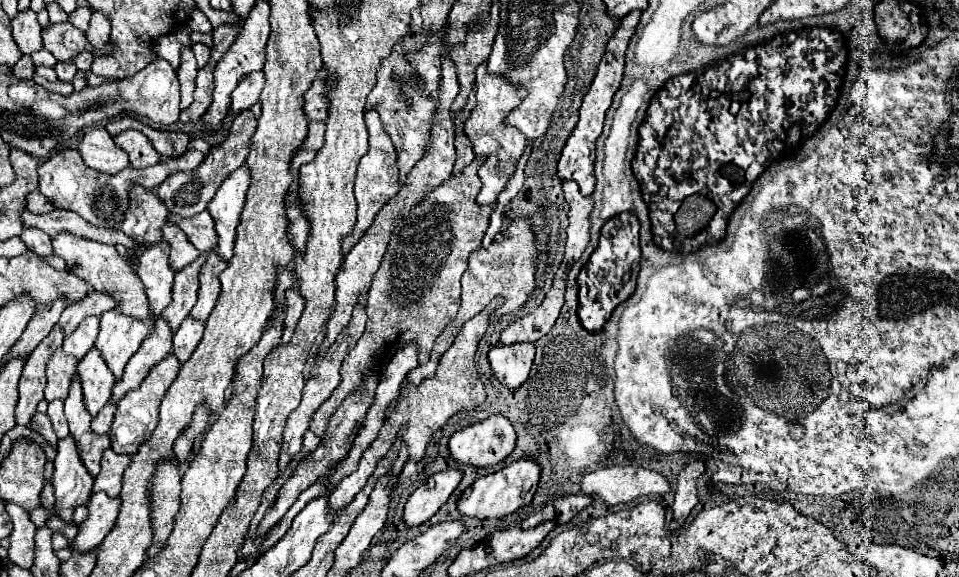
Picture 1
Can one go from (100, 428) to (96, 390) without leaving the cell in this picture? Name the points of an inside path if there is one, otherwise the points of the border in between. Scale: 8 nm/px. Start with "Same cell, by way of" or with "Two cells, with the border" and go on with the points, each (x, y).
Two cells, with the border (93, 418), (95, 418), (95, 416), (97, 416), (97, 414), (99, 414), (99, 412), (110, 401)

